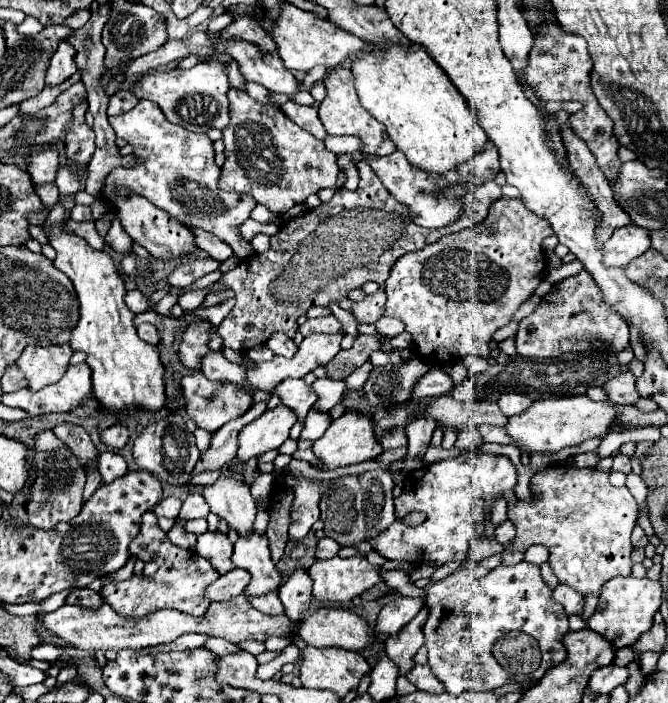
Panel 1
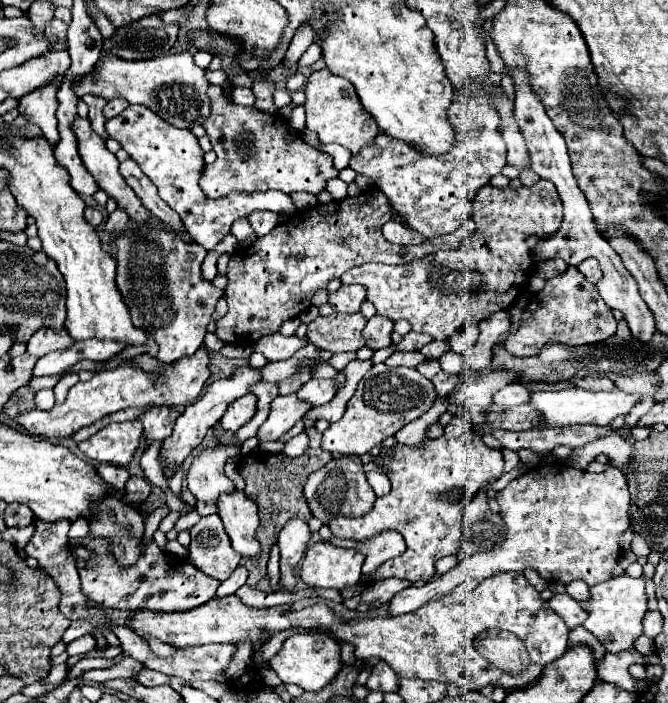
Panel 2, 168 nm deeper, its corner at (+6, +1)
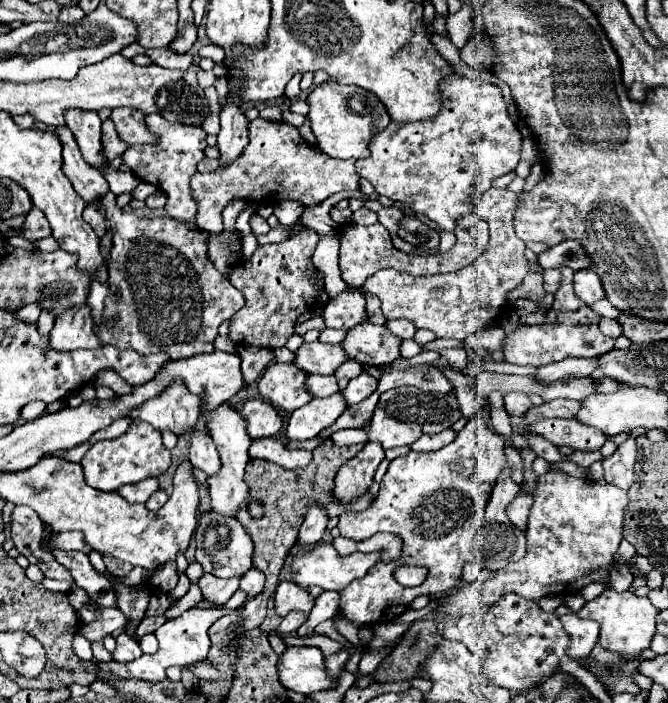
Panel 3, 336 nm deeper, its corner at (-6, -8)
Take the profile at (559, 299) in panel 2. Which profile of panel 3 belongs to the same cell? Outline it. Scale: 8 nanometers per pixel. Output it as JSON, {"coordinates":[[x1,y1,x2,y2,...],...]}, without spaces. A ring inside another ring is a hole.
{"coordinates":[[562,271,562,287,554,295,554,305,546,313,546,321,538,325,526,325,516,329,506,337,506,347,504,347,504,359,514,365,530,365,530,367,540,367,548,365,554,361,562,361,566,357,600,357,614,349,616,339,606,337,600,331,600,315,586,307,580,297,574,293,572,285,572,271]]}

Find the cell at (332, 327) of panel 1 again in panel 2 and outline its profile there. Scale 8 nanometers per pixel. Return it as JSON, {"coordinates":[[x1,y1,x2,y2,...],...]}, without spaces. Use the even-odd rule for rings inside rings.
{"coordinates":[[330,314,318,316,308,324,306,338,320,350,330,352,356,352,366,346,362,330,366,326,366,318,356,314]]}

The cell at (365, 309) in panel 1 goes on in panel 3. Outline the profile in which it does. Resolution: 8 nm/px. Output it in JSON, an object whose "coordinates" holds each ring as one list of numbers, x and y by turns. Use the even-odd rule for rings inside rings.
{"coordinates":[[344,291,326,303,322,317,326,327,348,329,366,319,366,301,360,291]]}

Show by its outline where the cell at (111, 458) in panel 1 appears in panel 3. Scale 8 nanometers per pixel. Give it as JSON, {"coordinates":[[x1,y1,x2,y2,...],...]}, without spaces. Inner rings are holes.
{"coordinates":[[144,479,140,483,124,485,118,489,118,493,128,501,128,503,146,503,148,497,158,489,158,479]]}

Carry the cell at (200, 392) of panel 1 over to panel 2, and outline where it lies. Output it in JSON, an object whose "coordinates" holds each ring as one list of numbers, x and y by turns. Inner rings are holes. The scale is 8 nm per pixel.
{"coordinates":[[246,394,242,398,238,398,236,402,232,402,226,410,226,414,222,416,222,426,224,430,232,430,236,432,240,426,244,426,252,416,256,414,256,396,254,394]]}

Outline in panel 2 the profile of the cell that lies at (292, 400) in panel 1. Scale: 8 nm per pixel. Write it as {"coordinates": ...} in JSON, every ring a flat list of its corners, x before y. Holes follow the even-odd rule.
{"coordinates":[[312,378,308,384,304,384,296,394,310,402,312,406,322,406,322,404,328,404,338,392,338,384,334,380,316,380]]}

